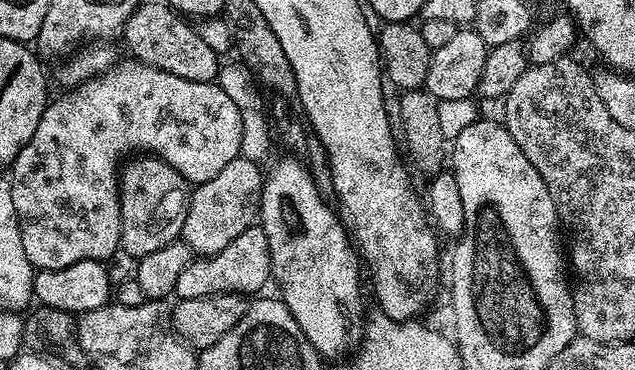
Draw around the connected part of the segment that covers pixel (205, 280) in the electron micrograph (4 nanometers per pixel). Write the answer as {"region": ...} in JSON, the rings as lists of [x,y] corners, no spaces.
{"region":[[[255,226],[244,230],[244,234],[240,234],[238,238],[232,238],[232,242],[228,242],[228,246],[224,246],[224,250],[220,250],[215,256],[191,259],[184,266],[184,270],[180,270],[180,278],[176,278],[173,295],[178,300],[191,300],[205,296],[258,292],[271,276],[270,238],[265,227]]]}

